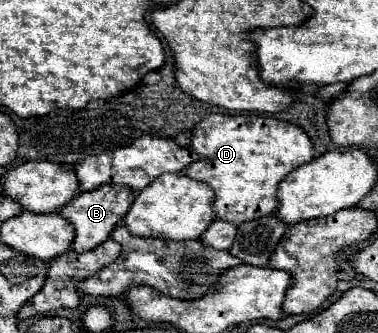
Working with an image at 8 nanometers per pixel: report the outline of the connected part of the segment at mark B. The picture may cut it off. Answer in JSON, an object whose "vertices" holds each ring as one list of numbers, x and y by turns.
{"vertices":[[104,186,92,192,80,192,76,198,70,200,70,204,66,204,64,208,60,208,60,214,64,214,64,218,72,220,74,228,76,228,76,238,72,244,72,250,76,252,88,252,96,246,100,246,102,242,106,242,112,234,112,230,116,228,116,224,124,222,124,216,128,214,130,206,134,202,134,192,128,186]]}

